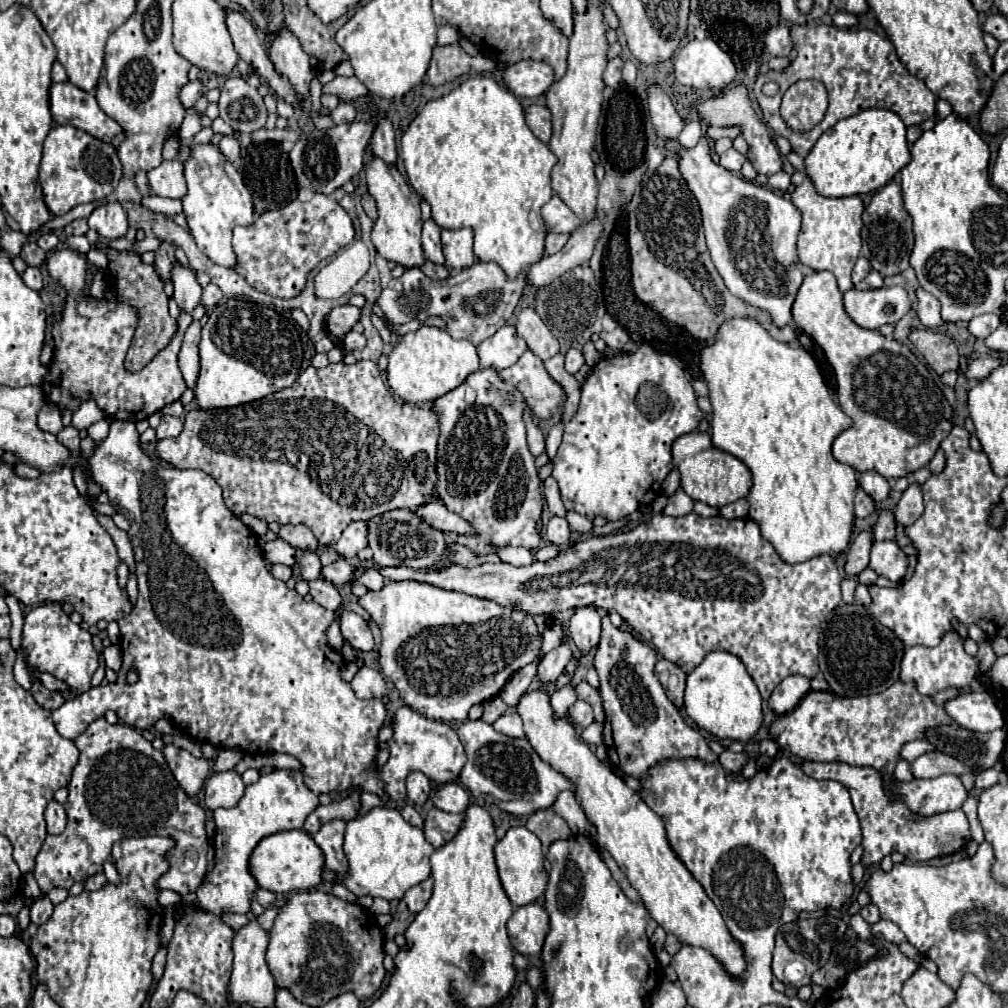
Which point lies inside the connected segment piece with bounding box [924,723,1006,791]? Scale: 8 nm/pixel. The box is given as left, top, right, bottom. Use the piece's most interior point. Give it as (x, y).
(979, 751)

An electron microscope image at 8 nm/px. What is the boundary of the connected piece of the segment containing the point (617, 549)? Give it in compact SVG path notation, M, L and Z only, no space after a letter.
M660 513L648 523L640 523L636 529L616 531L606 537L588 537L560 551L558 557L546 563L534 561L528 567L486 563L478 569L458 569L452 565L432 573L414 573L412 569L402 567L380 569L380 573L392 581L426 581L448 591L494 599L500 605L518 603L526 613L554 615L558 611L588 605L604 611L618 611L648 645L654 645L664 659L680 665L684 673L690 673L712 649L734 653L746 665L764 701L770 699L774 687L788 675L804 675L812 679L818 673L816 659L820 625L842 601L842 579L830 555L818 555L792 565L780 559L774 545L762 537L760 527L752 519L704 519L696 513L688 513L684 517L666 517Z

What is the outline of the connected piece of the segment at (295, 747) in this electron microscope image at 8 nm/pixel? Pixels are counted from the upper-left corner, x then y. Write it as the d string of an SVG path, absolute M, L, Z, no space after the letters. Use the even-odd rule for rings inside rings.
M112 421L108 437L100 443L100 447L96 447L94 457L90 457L88 461L90 461L90 477L102 485L102 489L110 497L110 503L114 507L118 507L118 513L122 513L130 521L128 537L132 539L132 547L134 547L140 593L138 593L138 601L136 601L136 607L132 609L132 613L118 621L120 637L122 637L120 639L122 669L118 671L118 683L94 687L82 695L76 695L74 699L66 701L62 707L54 709L52 719L54 719L58 733L66 739L74 739L80 733L84 733L84 729L86 729L86 725L90 725L90 721L94 721L96 717L102 717L110 709L116 711L116 715L122 723L126 723L134 729L140 729L140 731L144 731L148 725L154 725L158 719L170 719L176 725L176 729L180 729L182 733L188 733L190 737L194 737L198 741L208 741L216 749L238 749L242 753L288 753L288 755L296 757L302 763L306 787L312 789L316 795L352 791L352 789L362 791L364 789L368 793L376 793L380 799L386 801L384 783L380 779L380 771L376 769L378 731L384 725L386 709L384 709L384 703L380 699L370 699L370 701L358 699L354 695L350 683L346 683L342 679L340 671L342 671L344 659L338 651L334 651L330 647L328 637L326 637L326 629L334 621L334 613L326 611L324 607L320 607L314 601L306 603L296 591L288 589L284 585L284 581L274 579L264 563L264 557L262 557L262 551L258 545L258 537L226 509L226 505L222 501L222 489L218 487L218 483L210 475L206 475L198 469L178 471L172 465L166 465L154 457L148 457L140 449L140 435L134 429L132 421ZM130 671L138 673L138 681L134 685L124 683L124 677Z

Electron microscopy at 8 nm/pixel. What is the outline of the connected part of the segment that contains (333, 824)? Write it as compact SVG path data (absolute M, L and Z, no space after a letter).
M332 819L332 821L324 823L318 829L318 833L312 835L312 839L316 841L316 845L324 853L326 867L330 871L336 871L336 873L342 873L342 869L346 869L346 855L342 853L344 827L346 827L344 819Z

